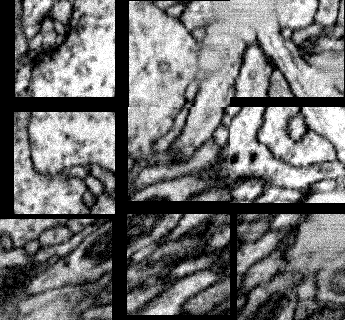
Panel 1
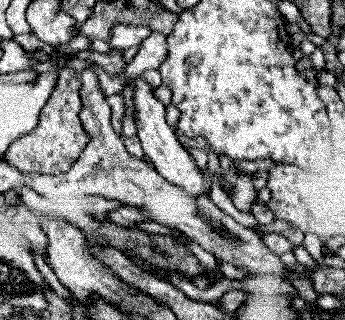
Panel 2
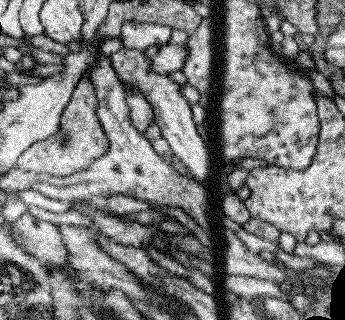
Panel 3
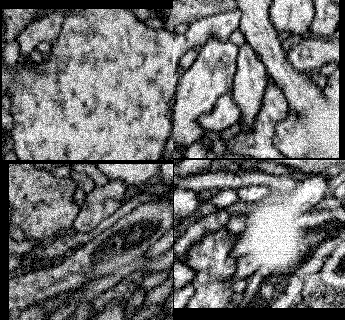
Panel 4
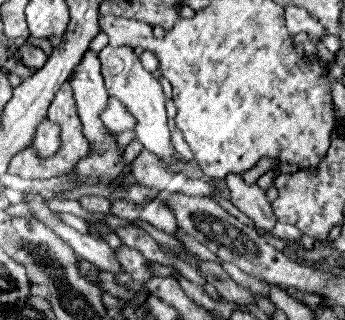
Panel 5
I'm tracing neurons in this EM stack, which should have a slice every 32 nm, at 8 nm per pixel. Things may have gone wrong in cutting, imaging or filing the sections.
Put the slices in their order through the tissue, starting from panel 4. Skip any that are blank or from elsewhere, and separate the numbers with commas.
4, 5, 1, 3, 2

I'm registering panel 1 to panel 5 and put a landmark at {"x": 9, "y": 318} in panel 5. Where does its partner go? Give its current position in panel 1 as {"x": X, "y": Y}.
{"x": 341, "y": 318}

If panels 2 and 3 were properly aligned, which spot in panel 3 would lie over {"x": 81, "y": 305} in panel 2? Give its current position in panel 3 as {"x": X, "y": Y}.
{"x": 101, "y": 306}

